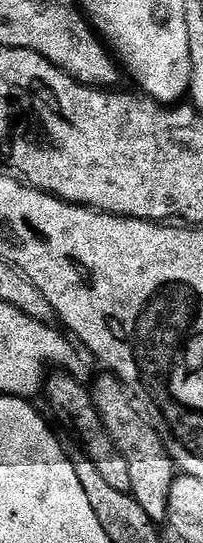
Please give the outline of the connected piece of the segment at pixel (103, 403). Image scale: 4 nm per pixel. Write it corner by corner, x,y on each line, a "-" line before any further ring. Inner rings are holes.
97,374
90,384
92,400
103,432
112,440
112,446
126,465
130,477
130,494
155,524
167,524
170,485
176,480
178,468
172,462
172,456
169,455
158,429
149,419
140,398
118,376
103,374

